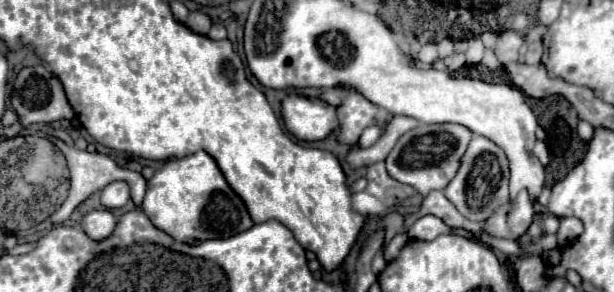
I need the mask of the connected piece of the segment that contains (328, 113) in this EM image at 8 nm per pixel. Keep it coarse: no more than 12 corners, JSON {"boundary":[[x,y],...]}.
{"boundary":[[291,94],[281,114],[287,130],[307,142],[339,126],[337,108]]}

